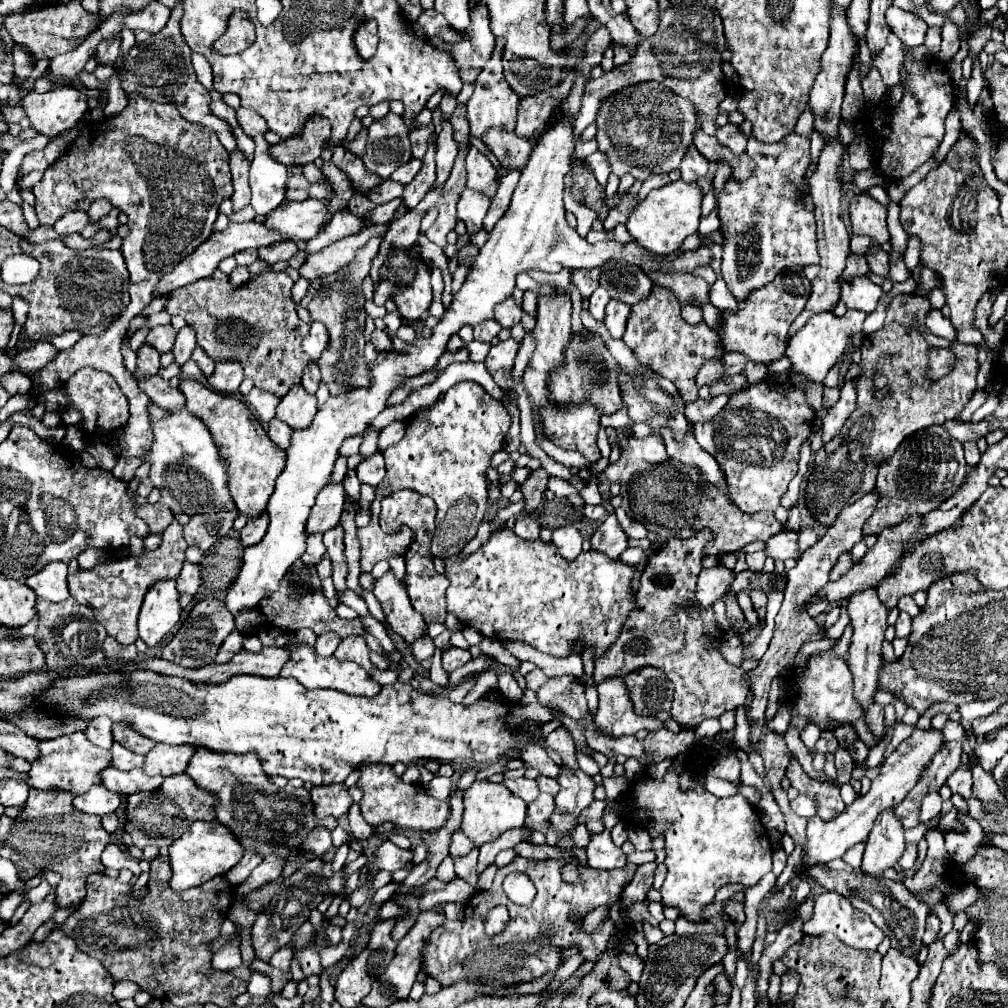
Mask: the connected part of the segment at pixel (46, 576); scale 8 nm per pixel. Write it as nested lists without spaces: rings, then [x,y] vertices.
[[[48,562],[40,572],[26,578],[26,586],[36,592],[36,596],[50,602],[64,602],[70,598],[66,584],[68,568],[64,562]]]

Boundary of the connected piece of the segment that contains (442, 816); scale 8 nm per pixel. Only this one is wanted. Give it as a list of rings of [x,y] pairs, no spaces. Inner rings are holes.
[[[362,764],[356,768],[360,772],[358,786],[364,792],[364,798],[360,802],[362,816],[368,824],[380,826],[382,822],[394,822],[398,828],[412,828],[412,830],[438,830],[444,826],[450,814],[448,802],[440,802],[424,792],[420,784],[406,784],[402,778],[398,778],[388,764]]]

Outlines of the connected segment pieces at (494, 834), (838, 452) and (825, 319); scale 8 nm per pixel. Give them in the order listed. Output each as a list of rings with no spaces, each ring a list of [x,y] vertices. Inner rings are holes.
[[[486,780],[474,782],[466,792],[464,792],[464,818],[462,818],[462,832],[474,842],[476,848],[480,848],[486,842],[496,840],[502,832],[520,828],[524,826],[526,818],[526,804],[524,800],[512,796],[502,784],[492,784]]]
[[[900,294],[892,300],[884,326],[862,340],[862,370],[864,378],[854,380],[858,388],[858,406],[844,422],[838,436],[824,444],[814,456],[814,472],[808,476],[804,500],[820,526],[830,526],[838,518],[840,510],[854,504],[876,486],[880,464],[888,462],[900,442],[932,424],[944,424],[956,418],[964,404],[976,390],[978,372],[978,348],[970,344],[952,342],[950,350],[956,354],[954,370],[940,382],[932,382],[924,376],[928,368],[928,344],[914,328],[914,320],[924,322],[930,302],[914,294]],[[880,372],[888,378],[892,394],[882,402],[874,400],[872,374]]]
[[[848,310],[844,316],[826,316],[826,312],[820,312],[816,316],[812,316],[804,328],[800,328],[794,336],[790,336],[788,340],[788,348],[786,348],[786,358],[790,360],[790,370],[808,376],[814,382],[822,382],[824,376],[828,374],[828,370],[840,360],[840,356],[844,354],[846,342],[850,334],[856,334],[862,330],[862,322],[864,322],[866,314],[858,312],[858,310]]]

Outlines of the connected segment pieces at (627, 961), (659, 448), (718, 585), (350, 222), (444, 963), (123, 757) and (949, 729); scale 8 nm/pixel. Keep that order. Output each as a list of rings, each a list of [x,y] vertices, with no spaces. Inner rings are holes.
[[[618,954],[618,964],[620,964],[620,968],[622,968],[624,972],[630,974],[630,978],[632,978],[634,982],[640,980],[642,968],[644,968],[640,956],[636,956],[636,954],[634,954],[634,956],[630,956],[630,954]]]
[[[630,434],[622,440],[622,454],[618,462],[610,464],[606,468],[606,474],[612,482],[626,484],[634,472],[640,472],[646,466],[654,466],[664,460],[668,460],[668,454],[664,452],[664,444],[658,434],[650,434],[646,438],[636,438]]]
[[[714,566],[706,568],[698,576],[698,586],[696,586],[696,602],[700,608],[712,608],[718,598],[724,596],[726,588],[734,580],[734,572],[728,570],[726,566]]]
[[[338,210],[332,216],[328,228],[324,228],[324,232],[320,232],[320,236],[316,236],[314,240],[308,242],[306,252],[316,252],[316,250],[320,250],[320,248],[324,248],[324,246],[340,240],[340,238],[346,238],[348,234],[356,234],[358,230],[362,230],[366,226],[368,226],[366,222],[362,222],[360,218],[356,218],[348,210],[342,210],[342,212]]]
[[[518,858],[514,860],[510,866],[506,868],[500,868],[496,872],[496,878],[494,878],[494,886],[486,892],[478,892],[472,896],[470,904],[466,904],[466,910],[464,910],[464,920],[458,920],[458,922],[446,922],[444,926],[436,928],[436,932],[432,932],[432,938],[430,938],[430,944],[424,948],[424,958],[422,958],[422,968],[428,972],[428,976],[436,978],[442,986],[452,986],[460,980],[472,980],[472,982],[480,982],[480,984],[490,984],[494,988],[502,988],[502,986],[512,986],[512,984],[522,984],[522,982],[532,982],[544,974],[554,974],[560,966],[560,960],[562,960],[562,952],[566,948],[578,948],[578,954],[584,958],[584,962],[598,962],[600,956],[608,950],[610,946],[610,938],[616,934],[616,924],[612,918],[604,918],[600,922],[600,926],[592,932],[592,934],[586,934],[582,930],[580,924],[572,922],[570,920],[570,912],[576,912],[580,914],[582,918],[586,914],[590,914],[592,910],[596,910],[598,906],[602,904],[608,904],[608,908],[612,908],[618,900],[620,900],[620,894],[622,890],[626,888],[626,884],[632,880],[634,872],[636,872],[636,864],[628,864],[624,868],[618,868],[618,870],[608,870],[608,872],[600,872],[600,870],[592,870],[592,868],[582,868],[578,866],[578,878],[580,882],[578,884],[570,884],[570,882],[564,882],[562,878],[562,868],[568,860],[526,860],[526,858]],[[510,872],[524,872],[528,874],[528,878],[534,882],[538,894],[534,898],[534,902],[530,906],[516,906],[508,900],[508,896],[504,894],[502,890],[502,880],[506,878],[506,874]],[[498,904],[504,904],[506,908],[510,908],[510,930],[504,930],[502,934],[494,936],[494,938],[488,938],[484,934],[484,918],[486,914],[498,906]]]
[[[114,744],[112,746],[112,766],[118,770],[132,770],[144,766],[144,756],[138,756],[134,752],[128,752],[124,746]]]
[[[948,720],[946,726],[944,726],[944,738],[950,742],[950,740],[956,740],[962,744],[962,750],[964,752],[970,752],[970,746],[968,746],[968,740],[966,740],[966,734],[964,734],[964,728],[960,726],[960,722],[956,720]]]

